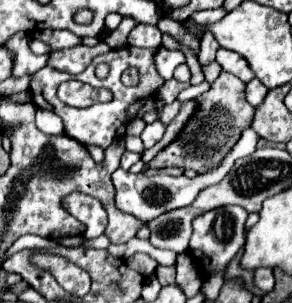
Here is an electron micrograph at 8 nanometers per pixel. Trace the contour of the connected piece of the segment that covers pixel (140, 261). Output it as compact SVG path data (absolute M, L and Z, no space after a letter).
M134 254L132 258L128 258L128 264L132 264L132 268L136 268L144 276L150 276L152 270L158 266L156 260L152 260L148 254Z

